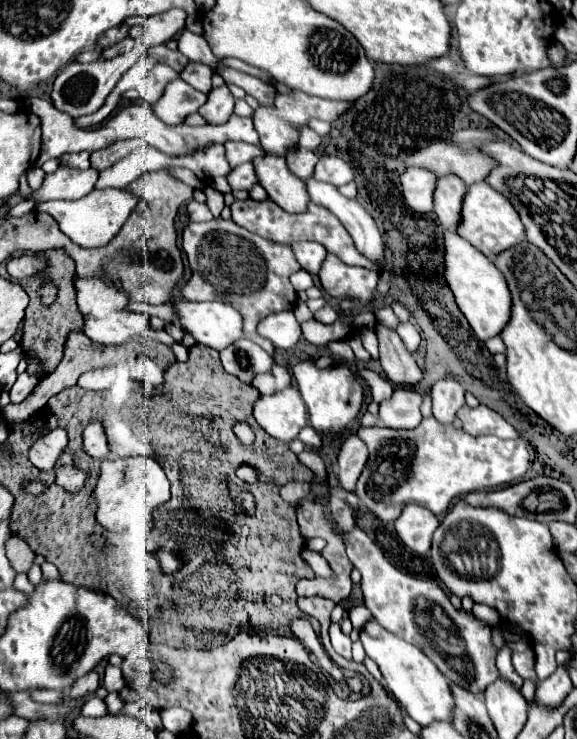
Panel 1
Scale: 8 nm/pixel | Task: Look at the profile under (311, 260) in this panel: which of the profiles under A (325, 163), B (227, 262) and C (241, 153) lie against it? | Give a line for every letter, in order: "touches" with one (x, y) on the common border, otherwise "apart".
A: apart
B: touches (295, 257)
C: apart

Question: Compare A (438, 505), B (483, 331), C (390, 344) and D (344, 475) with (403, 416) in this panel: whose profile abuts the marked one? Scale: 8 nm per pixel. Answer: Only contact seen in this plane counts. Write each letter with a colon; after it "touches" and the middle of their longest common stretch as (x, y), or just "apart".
A: touches (401, 429)
B: apart
C: touches (406, 386)
D: apart

